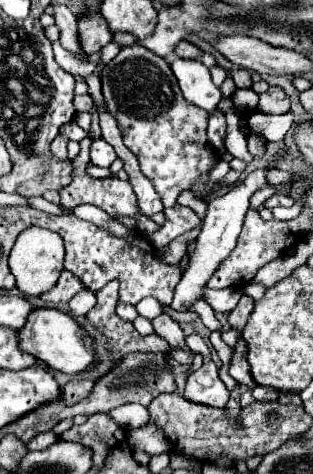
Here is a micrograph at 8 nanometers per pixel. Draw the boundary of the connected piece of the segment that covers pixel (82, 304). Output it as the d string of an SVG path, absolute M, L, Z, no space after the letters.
M82 290L80 294L76 294L76 296L68 302L70 312L72 312L74 316L86 316L88 310L94 308L94 304L96 304L96 296L94 296L92 290Z

